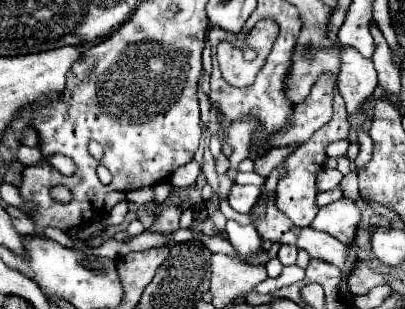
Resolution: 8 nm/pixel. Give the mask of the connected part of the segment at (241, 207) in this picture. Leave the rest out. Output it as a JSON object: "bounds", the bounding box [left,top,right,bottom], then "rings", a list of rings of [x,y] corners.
{"bounds":[227,185,261,213],"rings":[[[233,185],[227,199],[237,213],[249,213],[261,197],[261,187],[255,185]]]}

